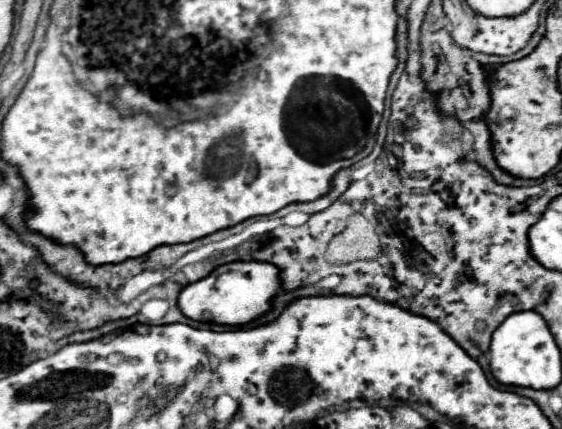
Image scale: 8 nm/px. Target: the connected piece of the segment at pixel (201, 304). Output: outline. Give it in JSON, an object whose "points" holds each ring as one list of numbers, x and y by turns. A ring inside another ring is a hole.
{"points":[[235,261,219,265,207,277,181,289,177,297,177,307,181,313,193,321,213,321,221,325,245,325,269,309,271,297,281,287,279,269,271,263,259,261]]}

